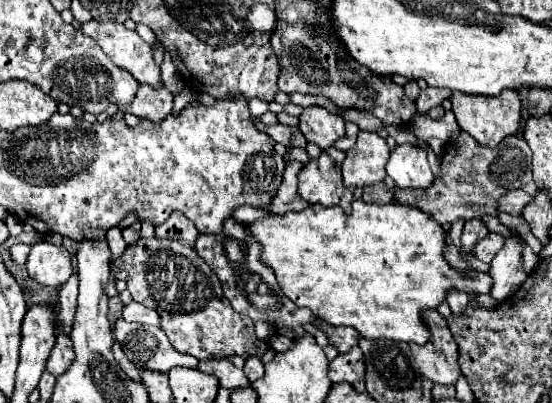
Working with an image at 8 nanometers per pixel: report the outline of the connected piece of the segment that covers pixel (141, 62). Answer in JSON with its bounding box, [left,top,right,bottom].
[79,19,161,87]

